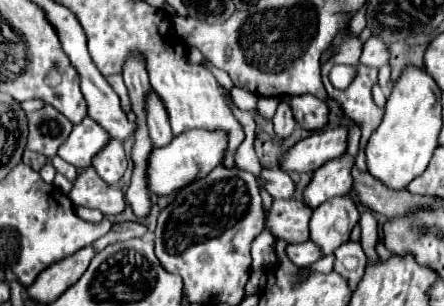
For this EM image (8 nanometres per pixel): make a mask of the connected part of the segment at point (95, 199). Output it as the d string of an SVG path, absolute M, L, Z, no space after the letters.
M93 167L77 173L73 189L69 193L73 205L99 209L103 215L117 215L125 209L123 191L115 185L105 185Z

